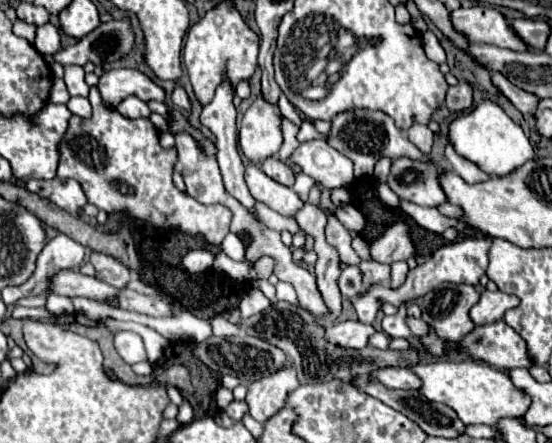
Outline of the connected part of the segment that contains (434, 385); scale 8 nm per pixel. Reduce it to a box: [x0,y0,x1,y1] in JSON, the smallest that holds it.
[413,359,531,427]

